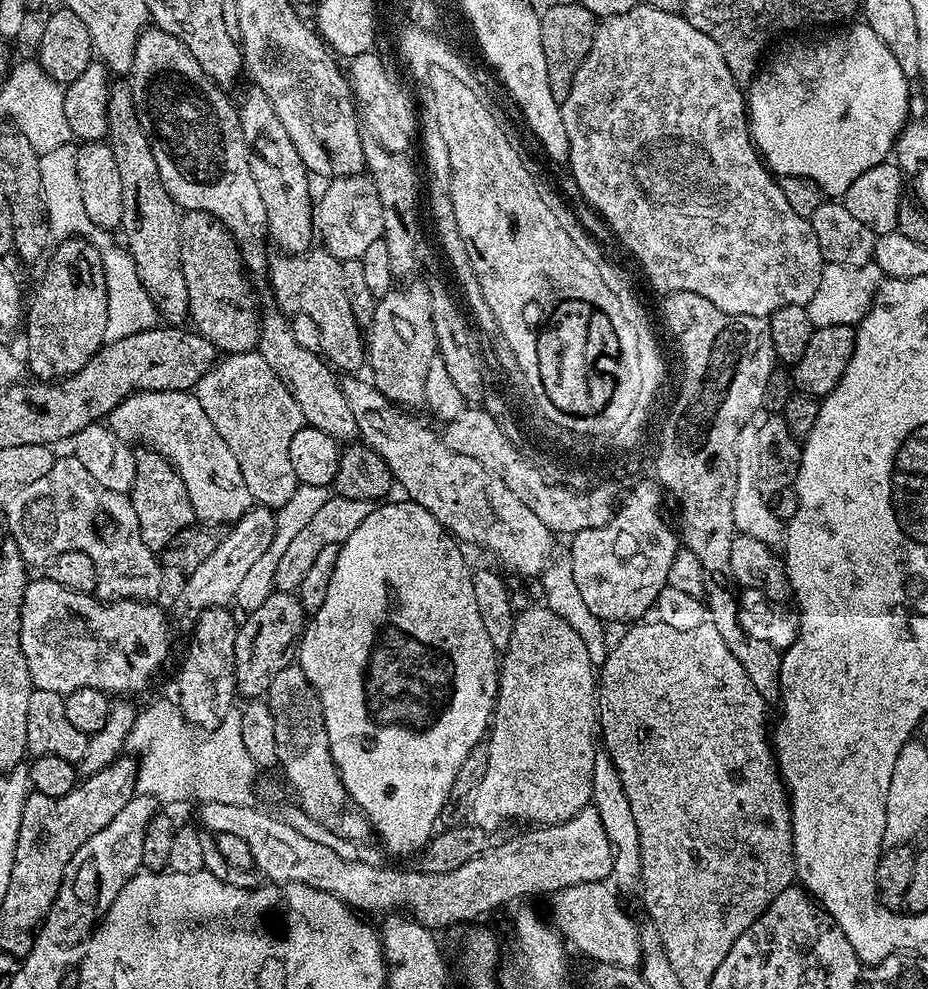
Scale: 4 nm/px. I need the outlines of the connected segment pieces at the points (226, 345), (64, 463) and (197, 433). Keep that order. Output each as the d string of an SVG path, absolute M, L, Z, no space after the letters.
M184 212L180 218L180 261L182 278L186 278L191 327L206 337L221 353L253 351L260 343L261 313L256 312L256 300L248 285L249 277L246 275L244 261L240 259L240 250L223 224L205 212Z
M73 454L57 457L49 473L13 491L2 512L8 515L9 537L29 567L44 568L60 554L82 552L94 564L99 599L152 602L160 598L164 568L142 541L131 497L101 486Z
M191 391L187 392L134 392L132 395L126 397L126 399L117 405L113 409L112 413L106 418L106 424L108 428L111 429L111 432L114 435L117 435L118 438L125 442L133 442L132 440L137 440L140 443L140 446L143 446L145 449L157 452L159 456L165 456L169 462L171 462L175 468L176 472L182 478L182 482L186 482L186 494L190 494L190 502L194 506L196 511L196 520L203 522L205 524L222 524L225 526L231 526L236 523L237 520L240 520L247 512L254 507L254 501L250 494L250 490L247 489L246 481L242 478L242 472L239 470L238 459L234 458L233 451L230 450L230 447L226 446L226 442L222 440L220 434L215 430L214 425L210 422L209 418L206 416L204 410L202 410L202 405L198 402L198 398Z

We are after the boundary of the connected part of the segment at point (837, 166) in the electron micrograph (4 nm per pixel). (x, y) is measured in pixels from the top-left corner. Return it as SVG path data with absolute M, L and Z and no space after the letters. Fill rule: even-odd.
M851 24L844 26L849 28L821 31L821 36L796 34L785 39L788 41L772 57L769 55L752 77L752 93L749 91L746 96L752 142L765 165L777 177L797 176L814 182L828 198L843 197L858 174L885 163L893 155L900 131L910 120L910 78L898 66L894 54L890 54L890 46L868 24Z

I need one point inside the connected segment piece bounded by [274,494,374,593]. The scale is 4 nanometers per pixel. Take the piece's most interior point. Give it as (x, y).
(337, 518)

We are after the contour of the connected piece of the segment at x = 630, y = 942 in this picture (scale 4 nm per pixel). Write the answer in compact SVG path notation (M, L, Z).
M588 878L551 893L550 923L571 947L573 944L582 955L597 960L597 965L636 968L640 963L640 931L637 923L632 922L624 913L623 906L616 901L617 893L607 883L599 884L596 880L599 879Z

